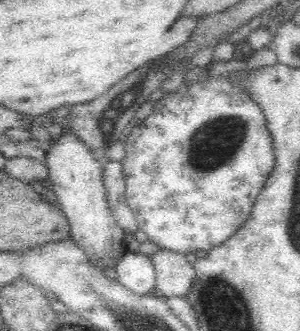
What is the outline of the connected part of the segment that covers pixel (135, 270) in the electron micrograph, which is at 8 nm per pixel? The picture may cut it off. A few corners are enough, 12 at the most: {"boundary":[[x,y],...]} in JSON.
{"boundary":[[126,252],[112,274],[136,294],[153,294],[150,255]]}

